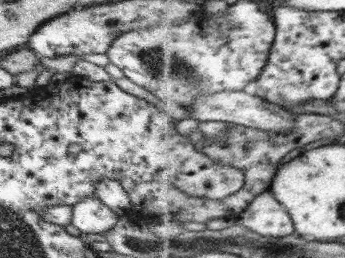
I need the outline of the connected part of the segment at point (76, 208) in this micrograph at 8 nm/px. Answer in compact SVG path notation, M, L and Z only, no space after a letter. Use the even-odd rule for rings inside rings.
M87 196L73 205L71 225L81 233L105 234L117 225L119 217L99 200L98 197Z

